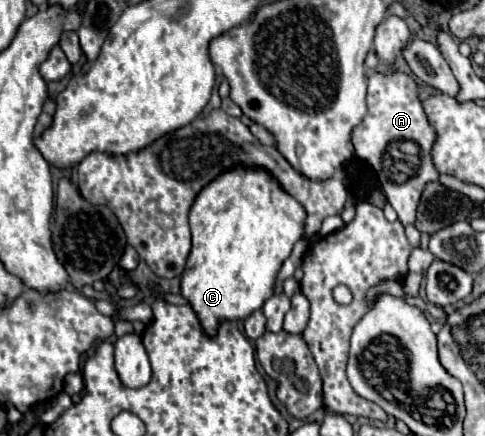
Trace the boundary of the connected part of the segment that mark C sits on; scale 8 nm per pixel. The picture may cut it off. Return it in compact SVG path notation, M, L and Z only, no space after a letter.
M248 168L248 172L224 172L220 180L214 180L196 196L196 204L190 210L190 230L192 252L182 272L180 294L196 312L204 334L216 336L222 322L246 320L274 294L280 266L304 232L304 208L292 196L280 192L280 184L268 172L256 172L256 168Z

